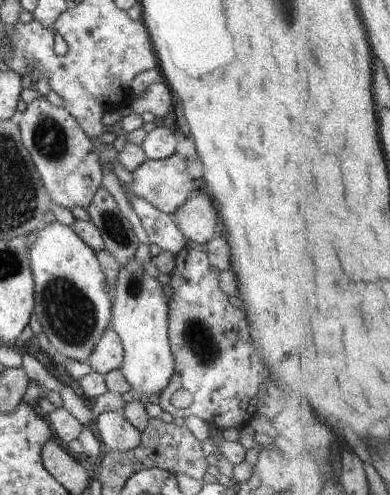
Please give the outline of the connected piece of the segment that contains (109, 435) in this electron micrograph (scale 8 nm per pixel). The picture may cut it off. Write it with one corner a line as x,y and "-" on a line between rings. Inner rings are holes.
104,412
95,417
101,442
111,451
132,451
139,447
141,434
121,413

